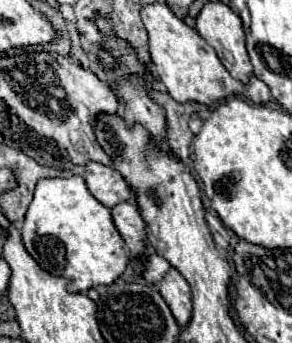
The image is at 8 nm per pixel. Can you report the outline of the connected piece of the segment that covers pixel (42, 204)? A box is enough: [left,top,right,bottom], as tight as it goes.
[20,175,128,293]

